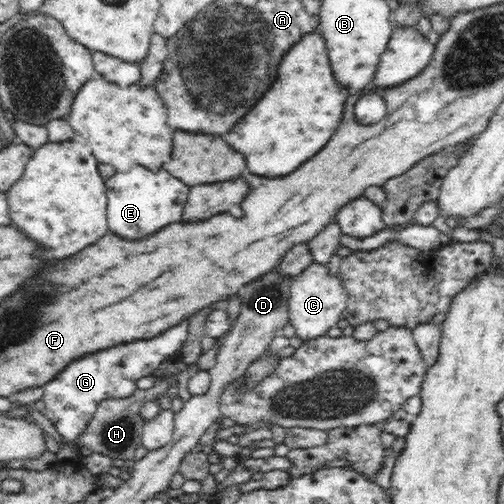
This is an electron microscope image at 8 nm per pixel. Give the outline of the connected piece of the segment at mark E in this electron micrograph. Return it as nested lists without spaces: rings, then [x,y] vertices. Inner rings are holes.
[[[134,165],[128,172],[115,173],[105,184],[109,231],[131,241],[144,240],[160,228],[182,220],[190,192],[188,184],[166,169],[152,171],[140,165]]]

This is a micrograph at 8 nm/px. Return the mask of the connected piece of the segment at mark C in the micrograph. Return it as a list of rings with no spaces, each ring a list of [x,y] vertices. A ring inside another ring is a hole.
[[[314,262],[298,277],[294,277],[294,282],[289,289],[289,323],[294,326],[296,335],[303,342],[318,339],[325,336],[330,328],[336,326],[338,321],[342,319],[347,302],[348,293],[345,291],[341,281],[337,277],[330,275],[328,266]]]

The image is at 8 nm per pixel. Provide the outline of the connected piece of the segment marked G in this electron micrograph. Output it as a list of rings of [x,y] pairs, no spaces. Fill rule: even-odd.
[[[182,320],[180,324],[173,325],[152,339],[136,340],[130,344],[125,343],[94,355],[84,356],[81,360],[72,360],[68,367],[42,386],[42,400],[45,404],[43,413],[66,441],[57,452],[59,463],[79,462],[72,447],[76,445],[77,436],[94,419],[99,404],[107,399],[128,399],[128,396],[132,396],[132,392],[136,391],[138,378],[150,376],[156,368],[160,368],[160,362],[174,360],[176,356],[180,356],[188,330],[190,320]]]

